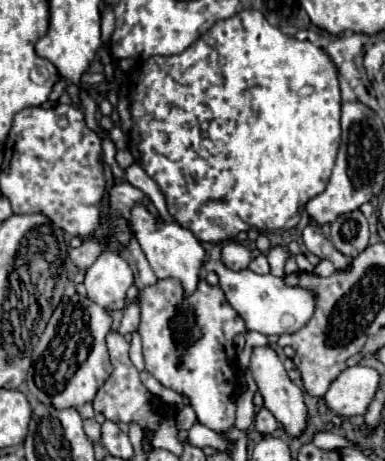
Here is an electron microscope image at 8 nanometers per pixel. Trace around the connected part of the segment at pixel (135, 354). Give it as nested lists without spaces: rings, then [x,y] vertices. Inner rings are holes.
[[[138,332],[132,334],[132,342],[130,342],[130,360],[132,364],[142,372],[144,370],[144,358],[142,358],[142,342]]]

